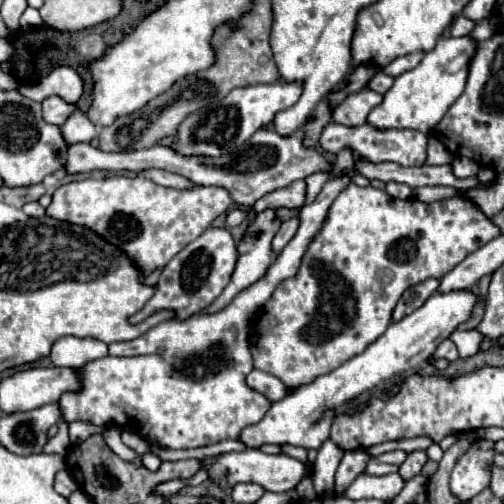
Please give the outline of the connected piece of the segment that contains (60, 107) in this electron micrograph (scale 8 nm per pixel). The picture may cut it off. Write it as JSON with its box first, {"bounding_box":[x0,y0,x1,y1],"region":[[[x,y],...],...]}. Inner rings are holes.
{"bounding_box":[41,97,75,125],"region":[[[49,97],[41,105],[43,105],[43,117],[51,125],[61,125],[71,115],[71,111],[75,109],[75,105],[65,103],[61,97]]]}

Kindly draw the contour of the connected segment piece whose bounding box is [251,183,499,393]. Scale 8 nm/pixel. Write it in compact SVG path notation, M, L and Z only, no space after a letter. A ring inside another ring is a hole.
M349 183L349 185L339 193L339 197L333 201L333 205L331 205L331 209L329 209L329 215L327 215L327 221L325 221L321 233L311 241L311 245L309 245L309 249L307 249L307 253L305 253L305 257L303 257L303 263L301 263L299 273L297 273L293 279L283 281L283 283L275 289L275 293L273 293L271 301L267 303L267 307L263 307L261 317L257 319L255 333L253 333L253 349L251 349L251 353L253 353L253 367L255 367L255 369L261 369L261 371L265 371L265 373L271 373L271 375L275 375L277 379L281 379L281 381L285 383L285 387L289 389L289 393L291 393L293 389L301 387L301 385L313 383L319 375L325 375L325 373L337 369L337 365L345 363L349 357L355 357L355 355L363 353L375 339L379 339L379 337L385 333L385 329L387 329L389 323L391 323L391 313L393 313L393 309L395 309L395 303L397 303L397 299L403 295L403 291L405 291L407 287L411 287L411 285L415 285L415 283L421 283L421 281L425 281L425 279L429 279L429 277L441 279L441 277L443 277L445 273L449 273L455 265L459 265L469 253L473 253L475 249L479 249L481 245L485 245L487 241L491 241L491 239L497 237L497 235L499 235L499 229L497 229L469 199L465 199L465 197L461 197L461 195L459 195L459 197L445 199L445 201L437 201L437 203L423 203L423 201L417 201L415 197L403 201L403 199L393 199L393 197L389 197L383 189L375 189L375 187L371 187L371 185L359 187L359 185L355 185L355 183Z

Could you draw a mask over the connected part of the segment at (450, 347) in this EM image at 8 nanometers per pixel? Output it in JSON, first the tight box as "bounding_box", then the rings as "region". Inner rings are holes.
{"bounding_box":[433,339,459,361],"region":[[[445,339],[437,349],[435,349],[435,353],[433,353],[433,357],[435,359],[447,359],[447,361],[455,361],[457,357],[459,357],[459,353],[457,353],[457,347],[455,347],[455,343],[451,341],[451,339]]]}

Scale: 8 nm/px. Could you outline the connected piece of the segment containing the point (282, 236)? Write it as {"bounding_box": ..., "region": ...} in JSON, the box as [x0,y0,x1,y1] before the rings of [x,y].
{"bounding_box":[271,219,299,253],"region":[[[289,219],[289,221],[281,223],[281,227],[279,227],[279,231],[277,231],[277,235],[273,237],[273,243],[271,243],[275,253],[279,253],[293,239],[297,227],[299,227],[299,219]]]}

